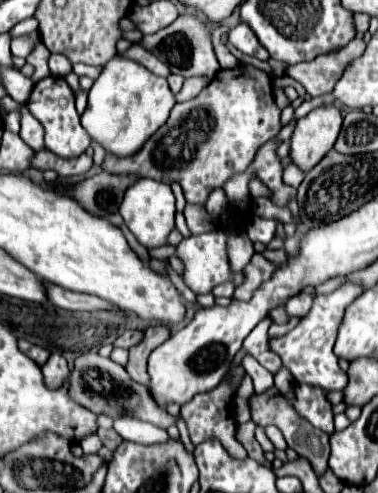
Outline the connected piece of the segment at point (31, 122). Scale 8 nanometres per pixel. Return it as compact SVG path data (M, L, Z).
M20 106L22 110L22 128L20 128L20 138L34 150L42 150L44 148L44 128L42 124L30 114L30 110L24 106Z

